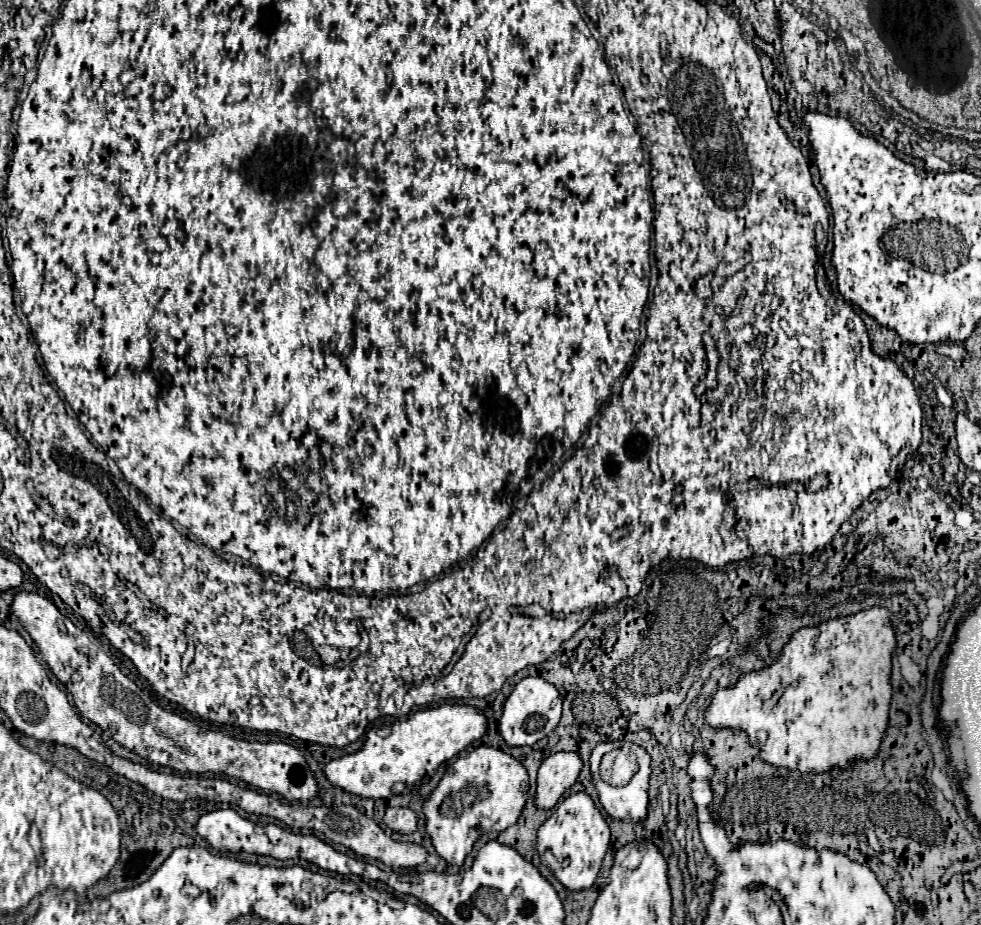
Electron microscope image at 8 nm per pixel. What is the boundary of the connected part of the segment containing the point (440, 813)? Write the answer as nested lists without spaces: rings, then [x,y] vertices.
[[[478,746],[468,756],[458,758],[446,768],[440,784],[424,802],[426,832],[430,834],[436,852],[448,864],[462,866],[482,834],[502,832],[518,822],[526,806],[528,788],[530,782],[526,768],[498,748]]]

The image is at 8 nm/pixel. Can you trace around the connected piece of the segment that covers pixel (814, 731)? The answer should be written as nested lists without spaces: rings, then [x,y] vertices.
[[[870,608],[864,612],[858,612],[854,616],[838,618],[822,622],[814,628],[802,628],[794,634],[794,638],[782,648],[782,654],[774,666],[770,666],[764,672],[754,672],[744,676],[734,688],[716,690],[716,696],[712,696],[712,704],[706,710],[706,722],[714,728],[742,728],[748,732],[748,738],[752,744],[756,744],[762,750],[762,760],[766,760],[772,766],[782,766],[788,770],[800,770],[800,772],[828,772],[830,768],[846,768],[850,762],[858,758],[874,758],[878,754],[884,730],[888,728],[888,708],[892,698],[892,686],[890,686],[890,670],[892,670],[892,652],[896,646],[894,630],[890,626],[890,612],[886,608]]]

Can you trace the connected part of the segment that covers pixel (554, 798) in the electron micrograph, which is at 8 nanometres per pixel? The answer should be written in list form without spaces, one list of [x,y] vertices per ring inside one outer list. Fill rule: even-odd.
[[[556,752],[548,756],[538,770],[536,806],[550,810],[556,806],[566,788],[574,786],[582,770],[582,758],[578,752]]]

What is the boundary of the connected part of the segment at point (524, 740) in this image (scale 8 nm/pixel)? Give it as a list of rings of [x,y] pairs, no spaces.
[[[528,676],[520,680],[514,692],[508,696],[500,718],[500,732],[508,746],[532,746],[558,726],[560,716],[562,716],[562,698],[558,688],[548,680],[544,680],[542,676]]]

